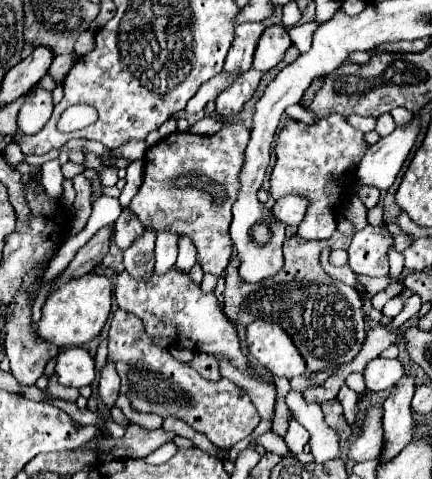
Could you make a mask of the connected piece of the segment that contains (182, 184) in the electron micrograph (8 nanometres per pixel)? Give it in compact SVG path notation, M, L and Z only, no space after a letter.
M240 122L226 124L214 136L198 136L190 132L170 134L154 144L144 156L144 182L138 194L132 198L130 208L140 218L144 226L160 230L172 230L176 234L188 234L198 248L198 262L202 264L204 272L214 276L224 276L224 268L228 266L232 254L232 240L230 240L230 222L232 222L232 206L238 198L240 190L240 168L244 164L244 150L250 140L250 130Z

